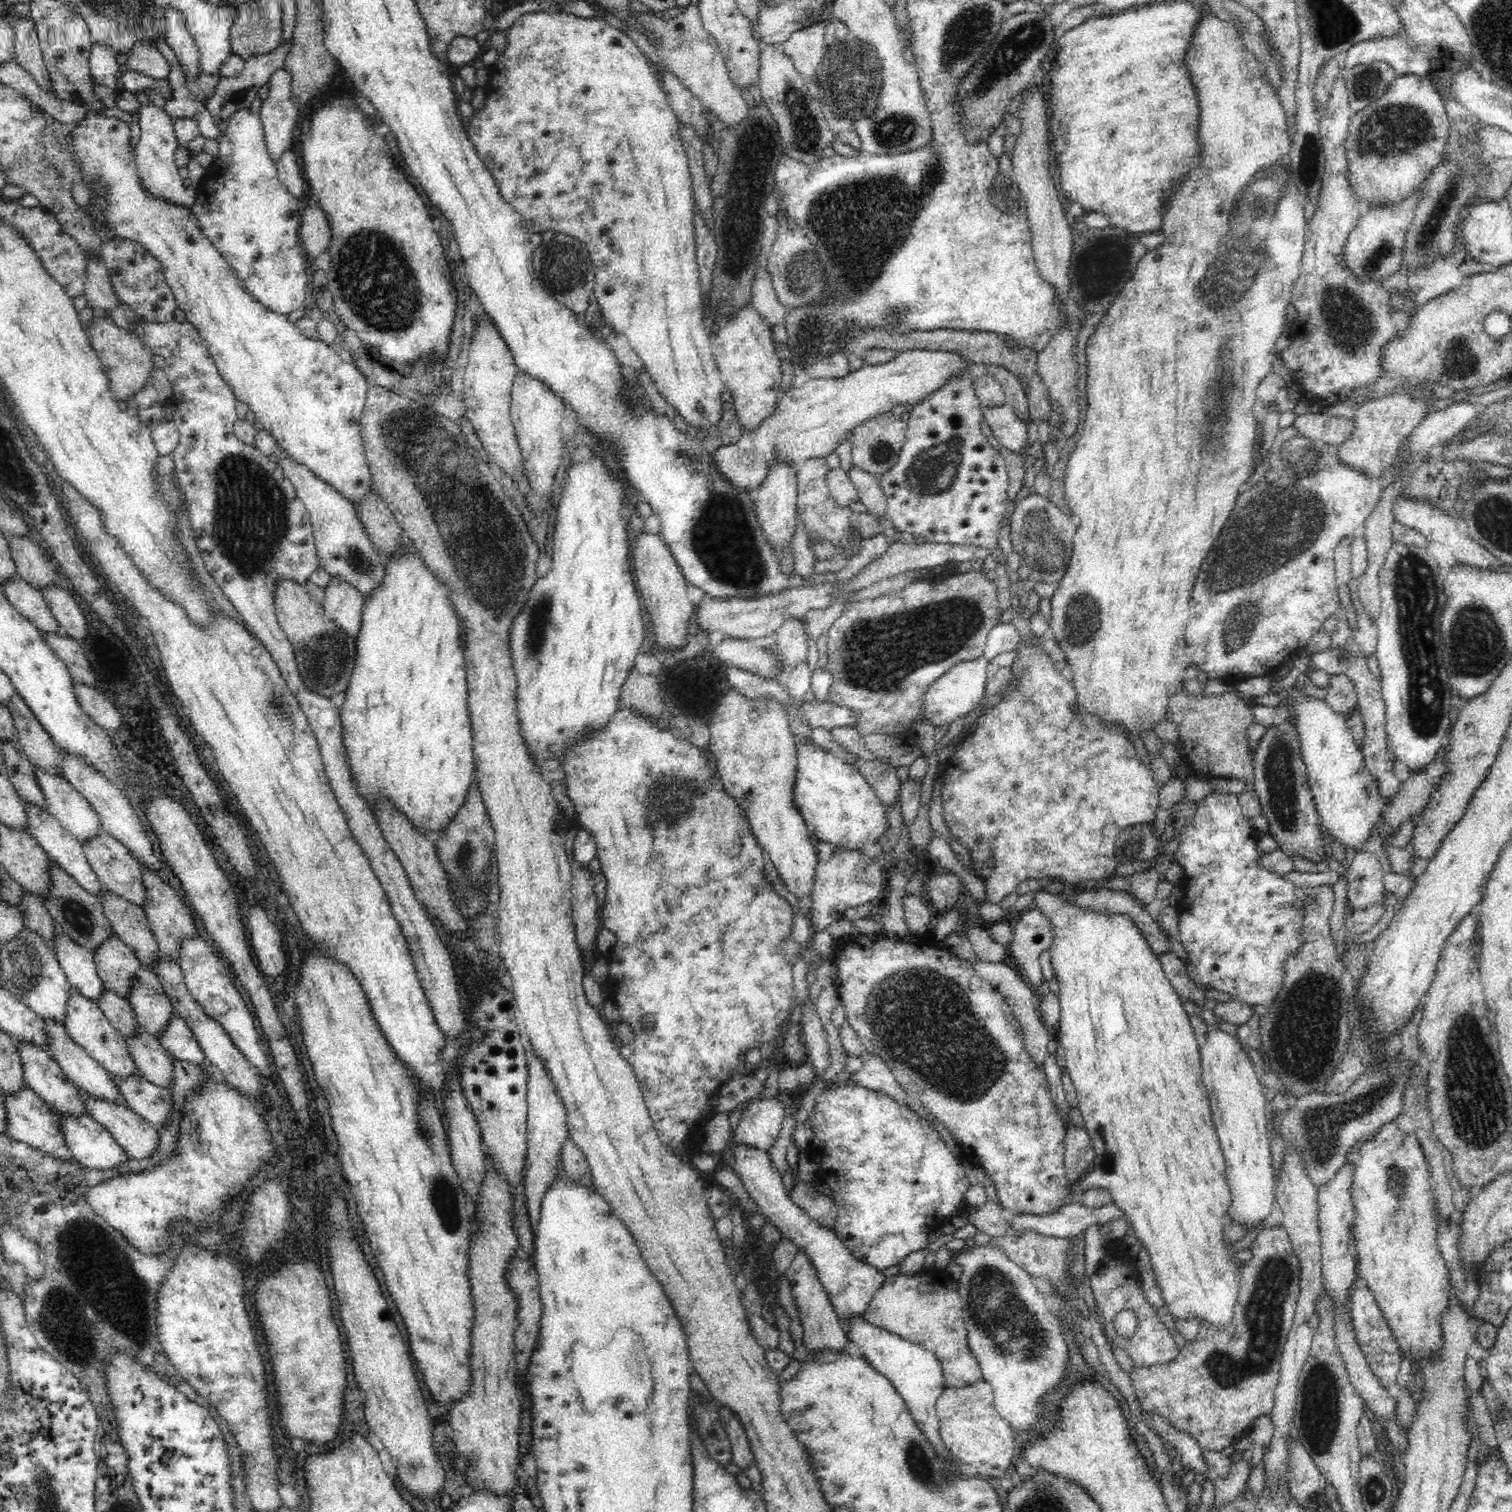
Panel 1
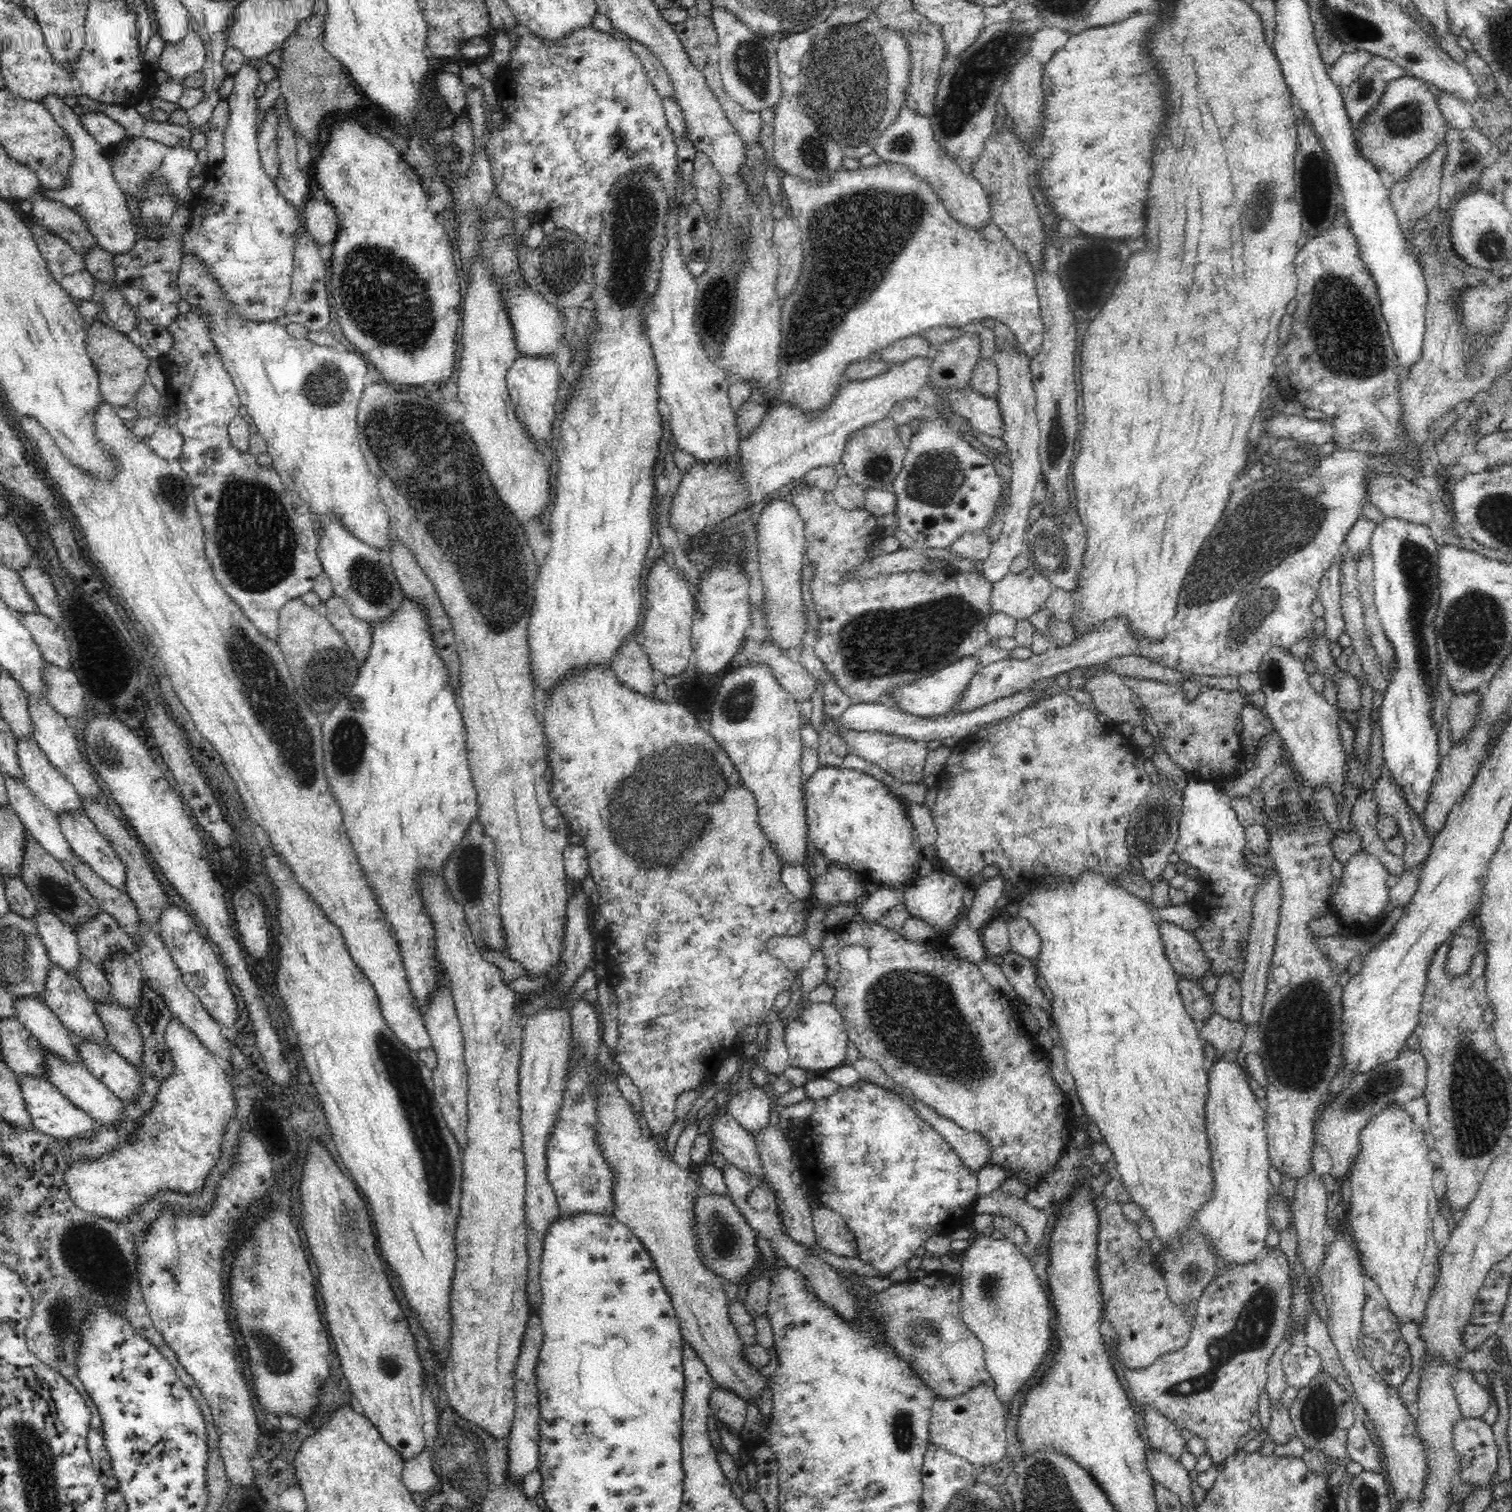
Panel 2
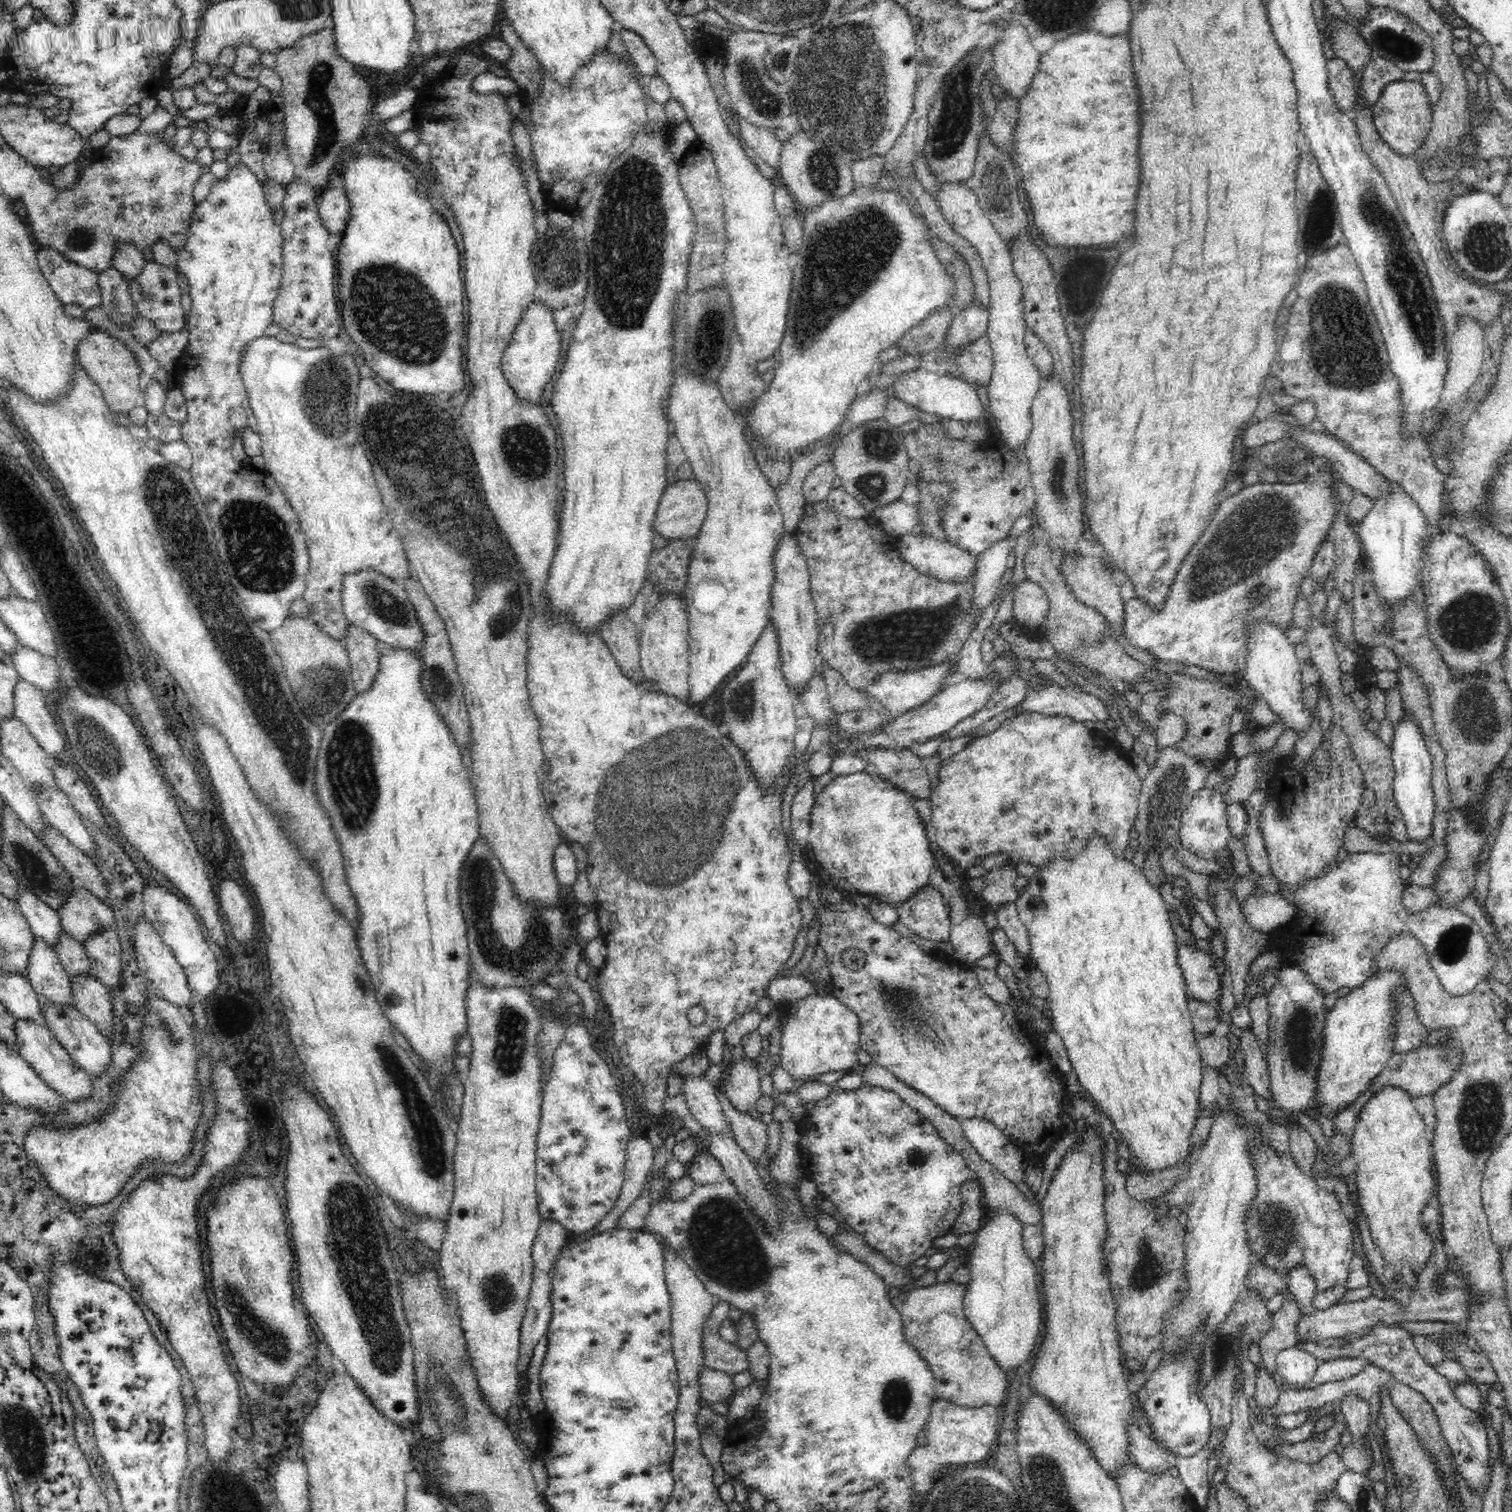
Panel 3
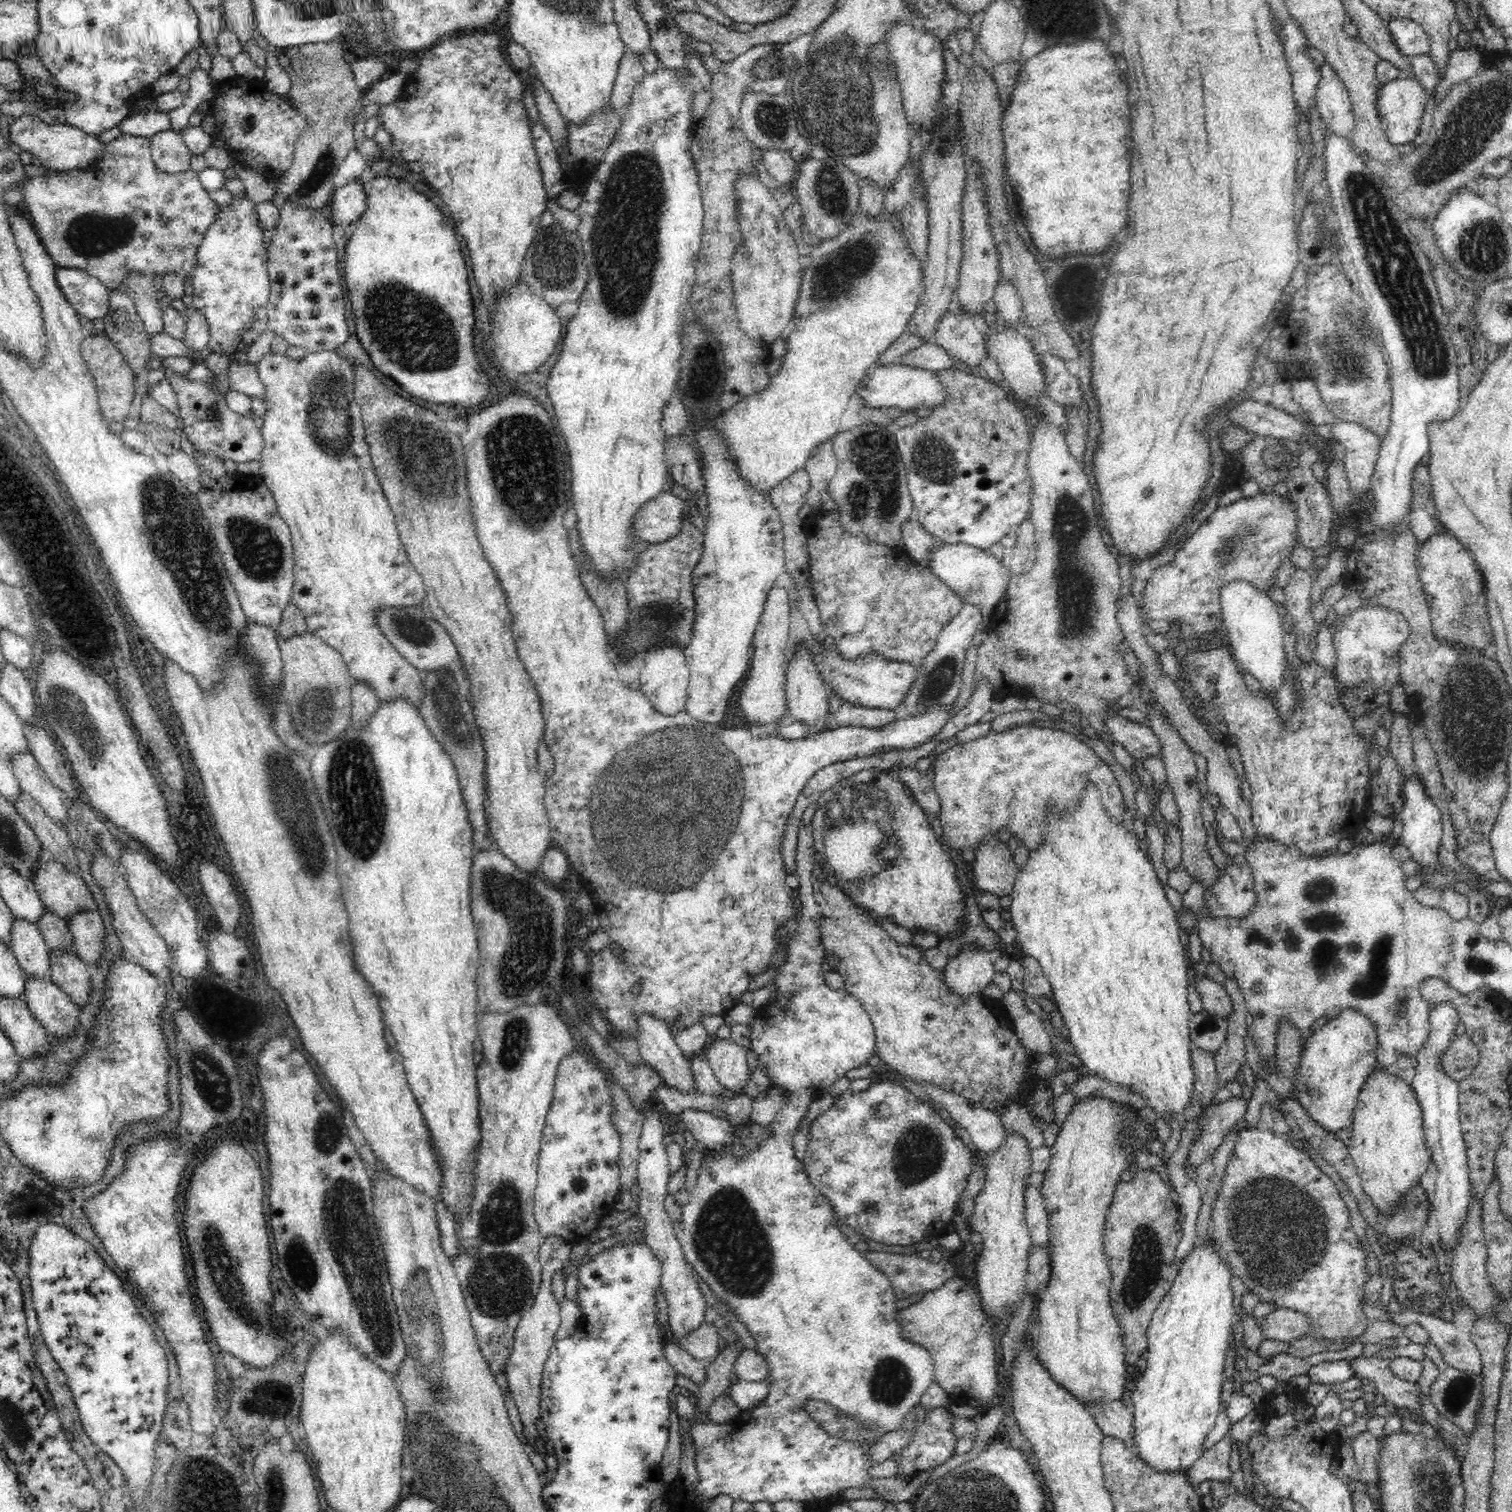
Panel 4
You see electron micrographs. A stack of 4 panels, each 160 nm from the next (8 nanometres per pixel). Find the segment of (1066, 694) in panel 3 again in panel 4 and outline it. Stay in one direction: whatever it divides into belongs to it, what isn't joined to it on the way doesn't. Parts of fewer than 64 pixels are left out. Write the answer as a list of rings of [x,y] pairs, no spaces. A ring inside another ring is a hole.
[[[1108,711],[1102,720],[1116,743],[1122,744],[1134,761],[1143,763],[1146,758],[1162,758],[1160,741],[1149,726],[1134,724],[1126,718],[1111,716]]]

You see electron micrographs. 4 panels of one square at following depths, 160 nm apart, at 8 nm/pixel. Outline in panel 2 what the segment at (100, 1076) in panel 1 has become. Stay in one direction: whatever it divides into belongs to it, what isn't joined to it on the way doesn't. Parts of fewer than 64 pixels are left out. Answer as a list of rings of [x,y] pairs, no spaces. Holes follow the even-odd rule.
[[[16,996],[16,1018],[32,1033],[32,1036],[52,1054],[62,1060],[81,1062],[80,1053],[76,1049],[77,1036],[70,1033],[61,1023],[54,1011],[44,1003],[43,999],[32,996]]]

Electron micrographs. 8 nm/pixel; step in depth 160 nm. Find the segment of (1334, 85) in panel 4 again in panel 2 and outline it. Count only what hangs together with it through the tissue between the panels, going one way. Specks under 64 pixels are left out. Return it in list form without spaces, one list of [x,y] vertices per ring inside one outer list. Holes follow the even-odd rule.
[[[1348,49],[1332,66],[1327,69],[1329,77],[1344,92],[1359,78],[1361,70],[1372,60],[1373,54],[1365,50]]]

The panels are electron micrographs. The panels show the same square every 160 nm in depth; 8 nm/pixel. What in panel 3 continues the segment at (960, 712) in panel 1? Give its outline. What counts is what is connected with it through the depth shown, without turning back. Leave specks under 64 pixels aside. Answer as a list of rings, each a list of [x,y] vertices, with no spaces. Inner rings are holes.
[[[948,661],[940,664],[932,664],[928,668],[918,668],[918,670],[896,670],[896,672],[882,672],[880,676],[874,678],[864,690],[867,696],[878,699],[881,705],[886,707],[894,717],[901,716],[910,710],[919,708],[922,704],[930,701],[938,692],[945,687],[948,672],[952,668],[952,663]]]

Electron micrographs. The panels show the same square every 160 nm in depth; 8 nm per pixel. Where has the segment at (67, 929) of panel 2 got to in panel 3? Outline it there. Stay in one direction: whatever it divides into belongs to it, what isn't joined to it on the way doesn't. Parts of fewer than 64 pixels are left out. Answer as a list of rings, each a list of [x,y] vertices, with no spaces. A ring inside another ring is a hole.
[[[20,886],[20,896],[16,902],[18,910],[26,917],[26,922],[30,925],[34,936],[54,949],[54,944],[58,942],[63,930],[58,912],[31,890],[22,886]]]

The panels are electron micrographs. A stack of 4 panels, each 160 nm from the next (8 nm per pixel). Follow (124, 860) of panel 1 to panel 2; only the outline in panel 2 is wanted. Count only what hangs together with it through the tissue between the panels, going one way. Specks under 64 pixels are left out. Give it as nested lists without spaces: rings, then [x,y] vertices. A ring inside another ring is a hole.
[[[68,810],[68,812],[62,812],[62,814],[56,814],[56,819],[60,823],[62,833],[68,839],[73,854],[82,858],[82,863],[90,866],[104,882],[120,891],[124,891],[126,889],[126,865],[122,863],[118,852],[114,850],[112,844],[104,838],[104,835],[100,834],[90,817],[77,810],[76,812]]]

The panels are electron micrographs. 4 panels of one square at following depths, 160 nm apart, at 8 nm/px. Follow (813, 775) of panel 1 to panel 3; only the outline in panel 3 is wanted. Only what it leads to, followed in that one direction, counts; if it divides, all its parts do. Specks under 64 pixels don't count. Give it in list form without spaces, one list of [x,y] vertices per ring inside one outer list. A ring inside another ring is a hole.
[[[873,770],[835,776],[815,798],[810,816],[810,848],[820,864],[821,875],[835,876],[836,882],[859,895],[897,906],[928,885],[930,872],[938,869],[932,852],[931,833],[912,804],[913,796],[884,780]]]

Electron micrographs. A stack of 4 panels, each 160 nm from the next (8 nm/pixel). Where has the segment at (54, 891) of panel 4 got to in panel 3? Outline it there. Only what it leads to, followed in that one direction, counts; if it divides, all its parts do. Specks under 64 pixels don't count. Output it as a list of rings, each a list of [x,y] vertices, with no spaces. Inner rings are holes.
[[[74,886],[74,892],[56,910],[63,930],[80,944],[100,932],[98,928],[113,928],[116,924],[112,909],[82,886]]]

